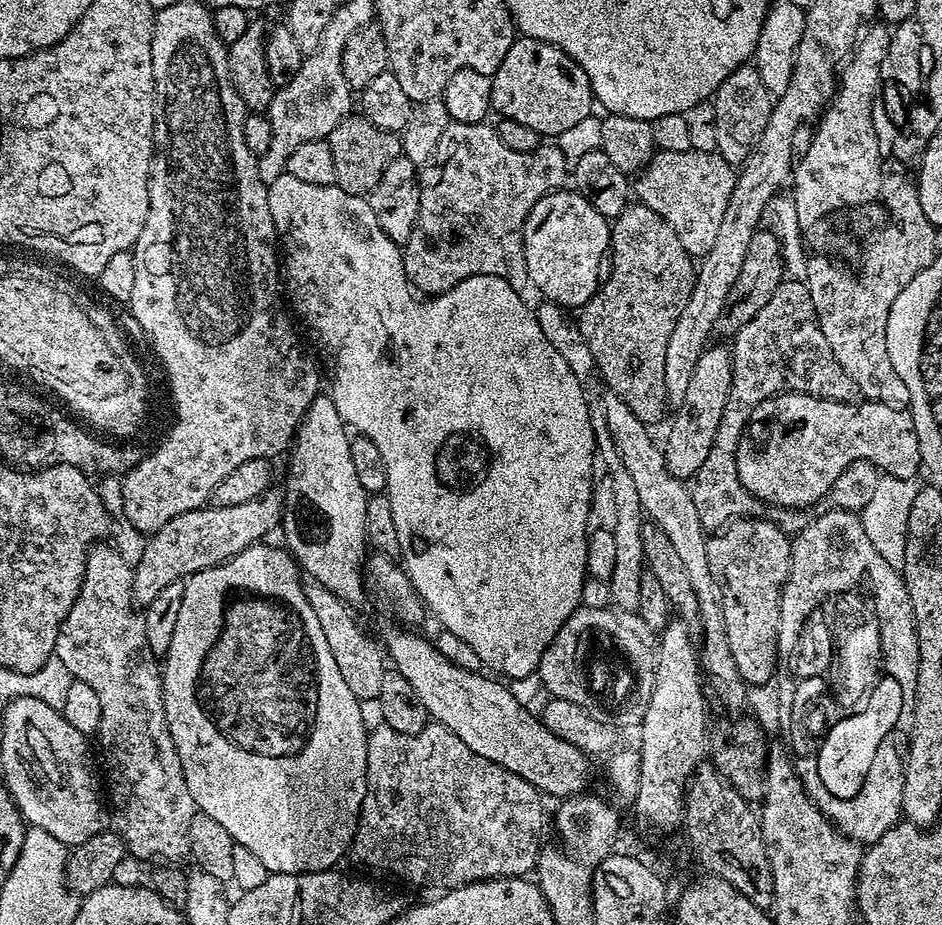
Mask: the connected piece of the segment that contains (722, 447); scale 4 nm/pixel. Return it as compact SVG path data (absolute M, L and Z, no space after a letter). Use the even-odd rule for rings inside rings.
M787 278L781 280L778 290L770 294L770 302L766 302L766 306L762 306L762 310L758 310L746 326L736 331L730 351L733 378L715 434L713 458L702 464L690 484L698 522L702 522L706 530L719 530L733 520L757 515L758 501L740 481L742 472L738 470L736 452L752 412L762 401L779 396L781 392L804 392L807 396L820 396L823 400L843 404L853 403L860 396L858 386L854 386L854 378L838 366L838 358L834 358L834 350L830 350L826 334L822 334L822 326L805 282Z

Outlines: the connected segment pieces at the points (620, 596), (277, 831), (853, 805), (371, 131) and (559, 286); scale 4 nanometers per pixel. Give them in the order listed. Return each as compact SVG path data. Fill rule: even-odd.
M596 406L591 409L592 429L596 439L596 451L599 459L604 459L606 475L614 482L614 503L618 509L618 522L614 526L614 570L612 579L607 581L606 588L612 591L612 600L615 607L635 610L638 606L638 586L642 582L642 574L646 570L644 550L642 548L642 526L646 523L644 508L638 502L638 490L634 486L626 466L622 466L622 458L614 446L614 438L610 438L610 426L606 422L603 407Z
M268 542L251 544L246 550L201 572L196 572L184 581L182 611L178 613L178 626L174 626L174 638L170 638L167 656L162 660L162 679L164 681L164 713L174 738L174 750L182 762L182 774L186 774L186 786L190 786L190 798L194 798L197 809L210 818L215 818L229 832L237 844L246 846L266 866L269 874L285 872L326 872L337 867L336 864L351 849L356 833L356 823L360 817L362 798L366 794L366 746L369 729L364 728L364 712L361 701L350 694L330 654L322 622L314 614L314 606L304 593L302 572L292 553L283 547L271 548Z
M895 739L884 740L874 754L874 762L869 773L862 782L861 789L852 798L832 797L832 808L828 808L828 819L835 824L837 830L848 839L867 846L875 844L886 830L901 823L902 782L904 781L904 752L894 742Z
M349 114L334 126L334 130L326 137L330 146L330 154L334 154L334 178L337 188L346 190L346 194L367 197L368 193L378 186L378 178L382 178L382 170L401 156L401 137L395 132L387 132L374 122L370 122L363 114Z
M557 190L544 196L532 207L524 223L524 257L528 280L541 292L545 301L559 304L565 310L579 310L596 293L602 283L602 269L610 256L612 230L609 217L598 214L594 206L575 190Z

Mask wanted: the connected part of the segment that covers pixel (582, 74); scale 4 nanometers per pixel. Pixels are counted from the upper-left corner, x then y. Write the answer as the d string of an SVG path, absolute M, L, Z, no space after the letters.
M520 36L512 43L510 50L506 50L506 58L502 58L502 66L498 66L491 80L491 111L497 112L497 117L530 126L530 130L544 138L556 138L552 136L578 127L594 109L586 70L577 64L567 64L563 50L556 45L529 36Z

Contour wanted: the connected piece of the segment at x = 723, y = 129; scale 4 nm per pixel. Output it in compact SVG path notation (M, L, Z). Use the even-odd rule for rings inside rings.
M743 64L733 70L718 86L714 97L718 114L718 146L716 151L726 162L734 166L743 165L748 159L756 143L760 141L762 130L766 130L766 122L772 113L774 96L768 92L759 78L758 70L751 64Z

